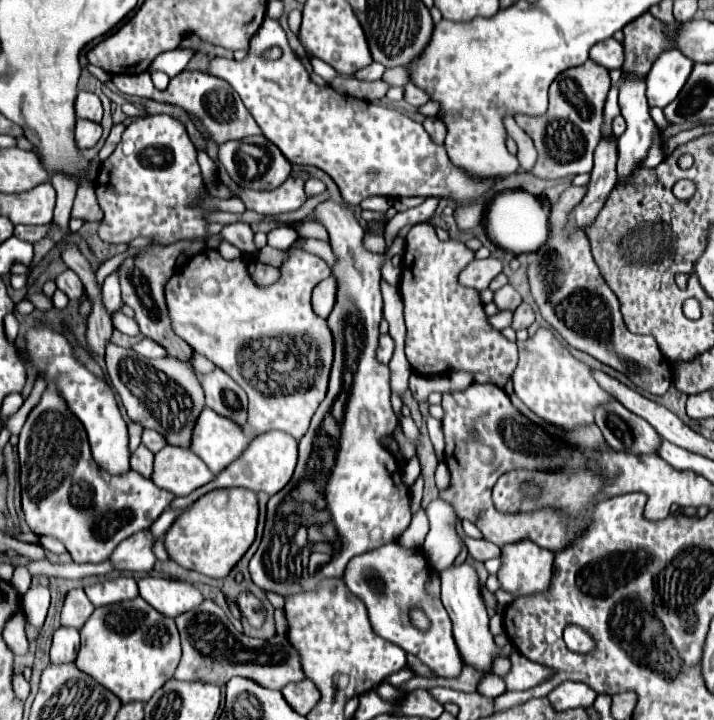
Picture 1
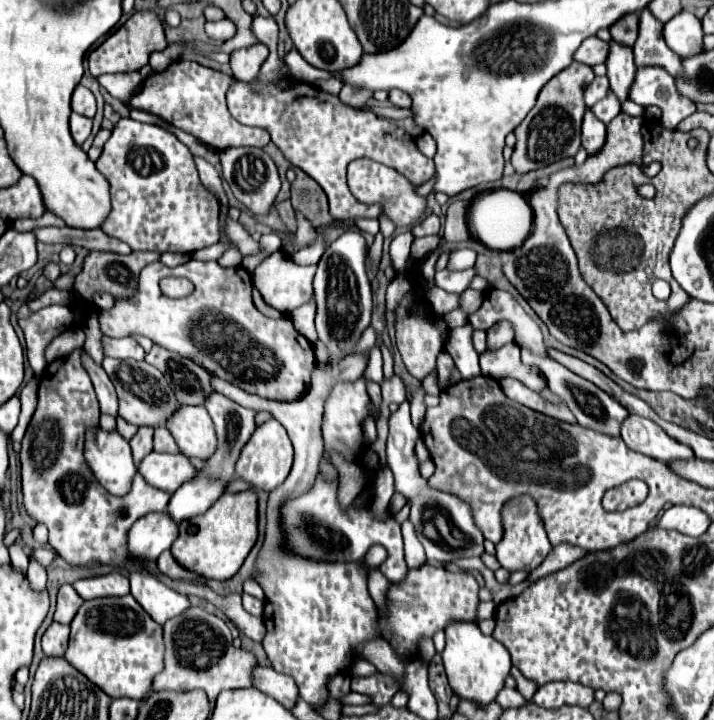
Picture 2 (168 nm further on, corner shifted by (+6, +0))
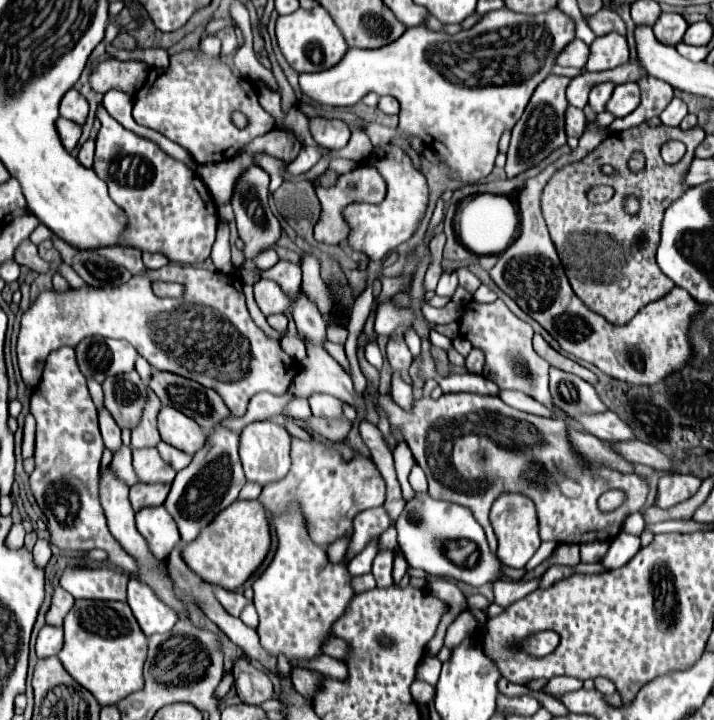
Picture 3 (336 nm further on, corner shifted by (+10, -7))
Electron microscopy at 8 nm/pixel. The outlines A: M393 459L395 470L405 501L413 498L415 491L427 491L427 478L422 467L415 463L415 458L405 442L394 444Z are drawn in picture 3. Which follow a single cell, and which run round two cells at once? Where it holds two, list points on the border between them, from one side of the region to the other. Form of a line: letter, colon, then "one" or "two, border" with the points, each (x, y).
A: two, border (415, 463), (408, 475), (408, 482), (415, 490)

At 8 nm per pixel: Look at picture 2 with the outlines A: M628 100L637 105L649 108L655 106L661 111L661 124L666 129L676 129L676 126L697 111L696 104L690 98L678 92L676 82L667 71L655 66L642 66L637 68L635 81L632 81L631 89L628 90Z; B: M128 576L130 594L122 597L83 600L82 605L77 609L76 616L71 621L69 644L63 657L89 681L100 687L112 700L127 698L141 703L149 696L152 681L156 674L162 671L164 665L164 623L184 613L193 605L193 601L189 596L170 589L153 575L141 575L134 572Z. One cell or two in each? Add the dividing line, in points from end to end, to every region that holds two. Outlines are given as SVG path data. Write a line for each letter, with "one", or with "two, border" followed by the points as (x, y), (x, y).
A: one
B: two, border (131, 593), (131, 596), (141, 607), (162, 626)

